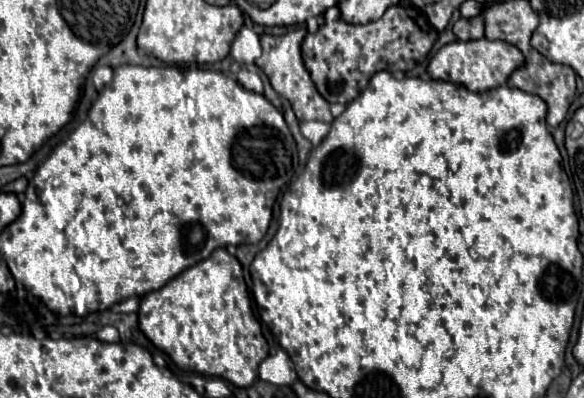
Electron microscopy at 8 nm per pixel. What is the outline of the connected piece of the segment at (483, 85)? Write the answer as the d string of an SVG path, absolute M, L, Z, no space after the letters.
M488 39L454 41L450 45L444 45L432 57L432 61L428 65L428 73L432 79L442 79L448 83L464 85L468 91L484 93L494 87L506 85L512 71L522 65L524 65L524 55L514 45L510 45L506 41L488 41Z

